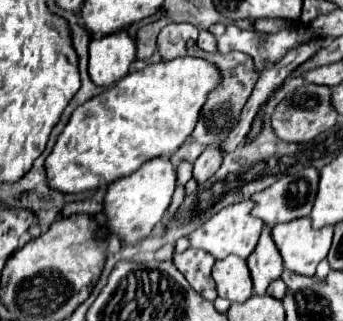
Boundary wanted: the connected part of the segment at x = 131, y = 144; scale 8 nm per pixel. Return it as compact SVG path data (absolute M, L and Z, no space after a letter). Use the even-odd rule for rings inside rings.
M175 58L171 62L147 64L143 70L129 72L123 80L103 90L99 96L75 108L67 126L59 134L53 152L45 160L45 174L49 188L63 194L79 194L87 190L97 190L101 182L111 184L123 176L135 172L143 162L155 156L169 156L175 152L185 138L193 132L197 124L197 116L201 104L205 104L205 96L219 84L217 66L201 60L201 58Z

